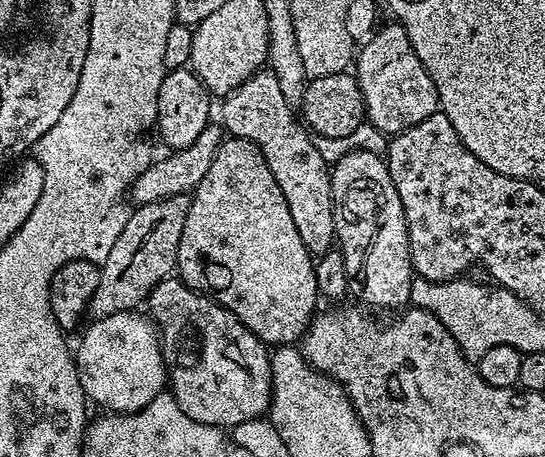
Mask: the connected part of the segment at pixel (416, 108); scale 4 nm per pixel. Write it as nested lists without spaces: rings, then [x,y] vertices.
[[[399,24],[392,25],[382,25],[360,47],[355,58],[355,77],[363,92],[365,117],[386,136],[401,134],[439,110],[435,84],[427,68],[423,68],[423,60],[415,56],[415,48],[411,48],[411,40],[404,28]]]

